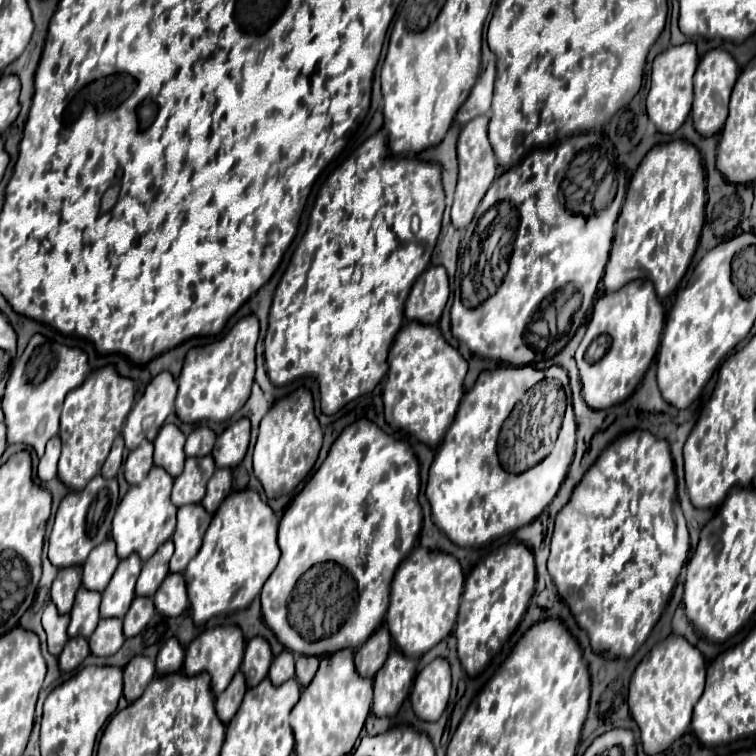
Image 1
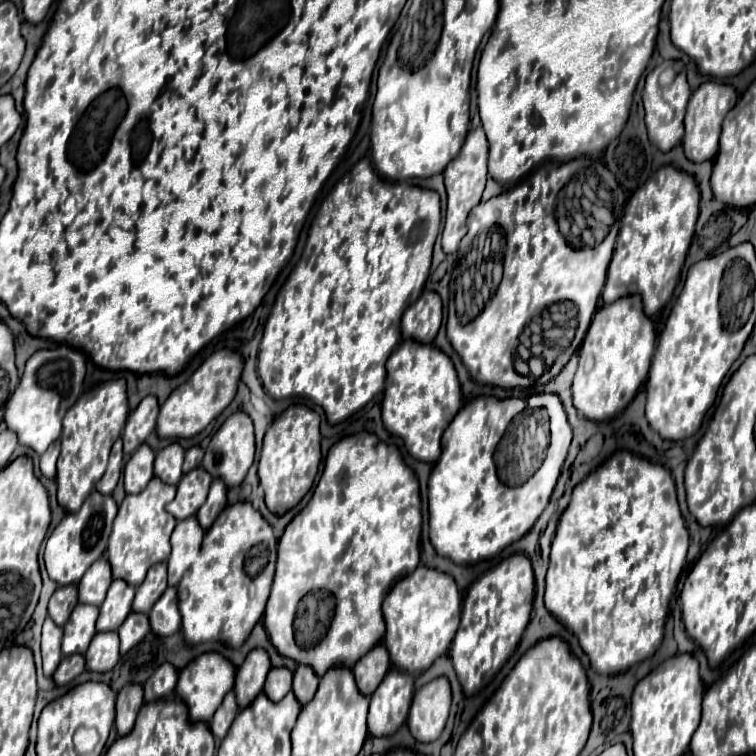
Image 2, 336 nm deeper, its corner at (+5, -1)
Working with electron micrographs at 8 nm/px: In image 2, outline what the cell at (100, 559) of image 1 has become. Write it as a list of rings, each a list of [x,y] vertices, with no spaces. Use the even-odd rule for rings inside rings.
[[[99,558],[95,560],[87,574],[83,574],[81,582],[77,584],[79,588],[79,602],[83,604],[93,604],[99,606],[99,602],[103,602],[103,594],[107,594],[107,586],[113,582],[111,578],[111,566],[107,562],[107,558]]]

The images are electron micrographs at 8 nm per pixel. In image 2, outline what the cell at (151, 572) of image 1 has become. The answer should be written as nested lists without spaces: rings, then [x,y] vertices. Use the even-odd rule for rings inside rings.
[[[159,562],[149,568],[143,584],[137,586],[133,610],[147,614],[151,610],[151,606],[159,600],[159,596],[163,594],[165,588],[167,588],[167,562]]]

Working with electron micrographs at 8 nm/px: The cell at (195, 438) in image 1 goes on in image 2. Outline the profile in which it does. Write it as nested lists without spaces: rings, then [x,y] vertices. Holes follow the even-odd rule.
[[[193,446],[185,452],[185,464],[183,464],[183,472],[187,470],[193,470],[197,466],[201,466],[201,460],[203,460],[203,448],[201,446]]]

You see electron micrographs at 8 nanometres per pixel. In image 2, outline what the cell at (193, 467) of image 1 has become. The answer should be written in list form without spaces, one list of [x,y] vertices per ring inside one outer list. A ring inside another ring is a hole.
[[[195,468],[191,472],[187,472],[181,482],[177,484],[177,496],[175,500],[167,506],[167,510],[177,518],[189,518],[193,514],[197,514],[197,510],[201,508],[201,504],[207,498],[209,486],[211,486],[211,474],[207,474],[203,468]]]

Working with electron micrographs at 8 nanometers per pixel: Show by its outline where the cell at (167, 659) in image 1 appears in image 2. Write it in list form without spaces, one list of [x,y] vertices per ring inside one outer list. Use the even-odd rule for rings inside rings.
[[[169,662],[161,664],[155,670],[155,674],[143,684],[143,688],[145,688],[145,702],[171,696],[175,692],[175,684],[177,684],[177,670],[173,668],[173,664],[169,664]]]

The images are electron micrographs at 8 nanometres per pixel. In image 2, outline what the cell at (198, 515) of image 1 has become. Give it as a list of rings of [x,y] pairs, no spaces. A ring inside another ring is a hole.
[[[195,516],[177,522],[171,534],[173,552],[169,556],[169,586],[177,586],[185,570],[197,560],[203,534],[205,532]]]

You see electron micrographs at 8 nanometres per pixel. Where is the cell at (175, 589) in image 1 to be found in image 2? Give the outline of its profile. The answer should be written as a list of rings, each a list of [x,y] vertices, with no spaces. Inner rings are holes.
[[[169,586],[163,592],[163,596],[151,608],[149,620],[151,620],[151,630],[159,636],[171,636],[179,630],[181,614],[179,614],[179,606],[177,606],[177,590],[175,588]]]

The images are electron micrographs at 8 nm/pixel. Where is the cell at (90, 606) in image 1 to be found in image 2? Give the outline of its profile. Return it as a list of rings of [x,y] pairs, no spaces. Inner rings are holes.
[[[77,604],[71,612],[71,618],[65,624],[65,636],[61,650],[65,656],[69,654],[83,654],[95,636],[95,618],[99,614],[97,606]]]

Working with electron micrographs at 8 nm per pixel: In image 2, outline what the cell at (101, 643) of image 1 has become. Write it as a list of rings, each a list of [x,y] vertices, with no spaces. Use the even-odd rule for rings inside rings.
[[[99,632],[89,644],[85,652],[87,670],[93,672],[107,672],[119,660],[119,636],[117,632]]]

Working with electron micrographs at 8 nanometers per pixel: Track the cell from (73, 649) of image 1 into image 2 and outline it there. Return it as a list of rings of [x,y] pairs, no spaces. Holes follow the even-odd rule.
[[[71,654],[71,656],[65,656],[61,660],[59,668],[53,674],[53,680],[57,686],[63,686],[63,684],[69,684],[83,670],[85,670],[85,658],[81,654]]]

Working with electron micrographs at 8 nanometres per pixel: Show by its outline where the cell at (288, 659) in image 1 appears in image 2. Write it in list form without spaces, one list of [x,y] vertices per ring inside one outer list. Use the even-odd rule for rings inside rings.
[[[271,668],[267,674],[267,682],[265,682],[263,692],[273,702],[279,702],[291,690],[291,678],[293,678],[293,674],[289,668]]]

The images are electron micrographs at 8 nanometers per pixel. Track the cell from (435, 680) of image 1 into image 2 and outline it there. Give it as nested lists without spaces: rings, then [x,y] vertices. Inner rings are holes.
[[[439,676],[415,692],[409,710],[409,730],[419,742],[433,742],[445,728],[451,708],[451,686],[445,676]]]

